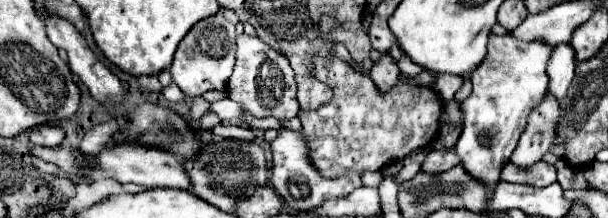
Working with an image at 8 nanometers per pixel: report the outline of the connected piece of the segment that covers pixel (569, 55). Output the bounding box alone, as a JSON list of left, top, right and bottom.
[547,44,575,100]

